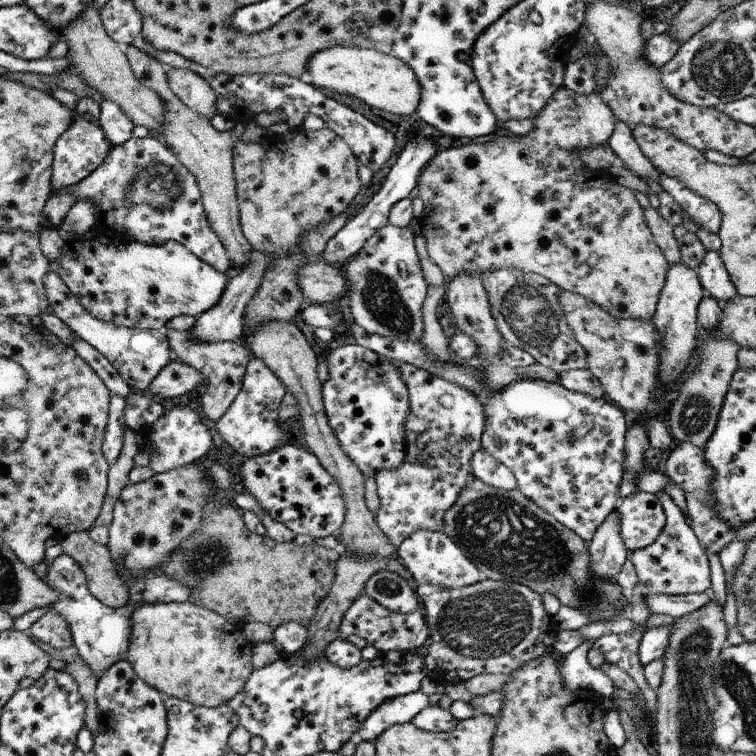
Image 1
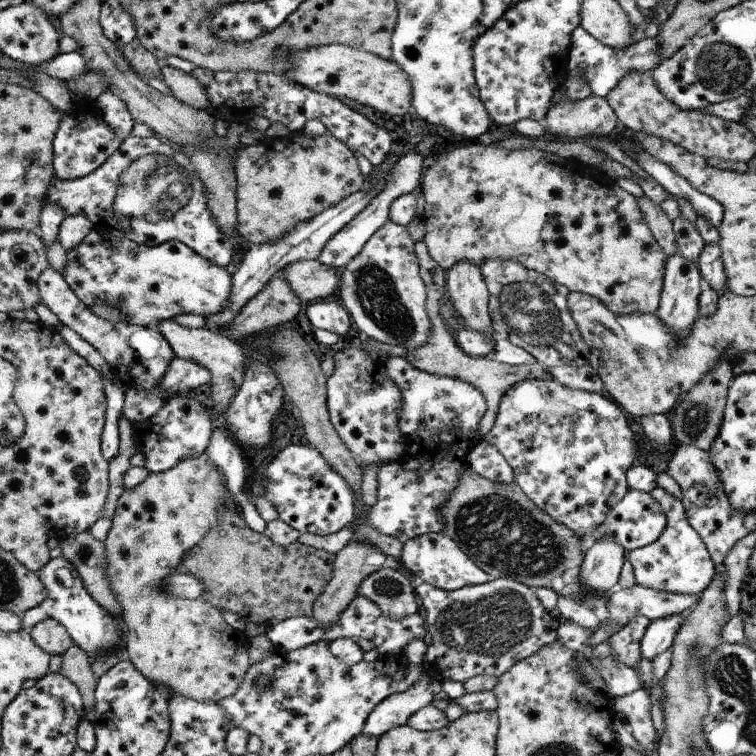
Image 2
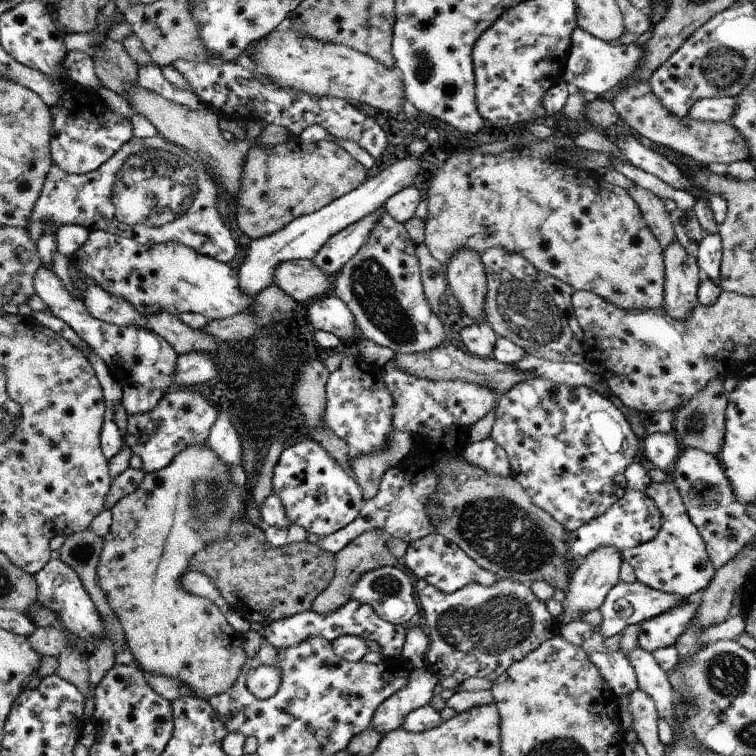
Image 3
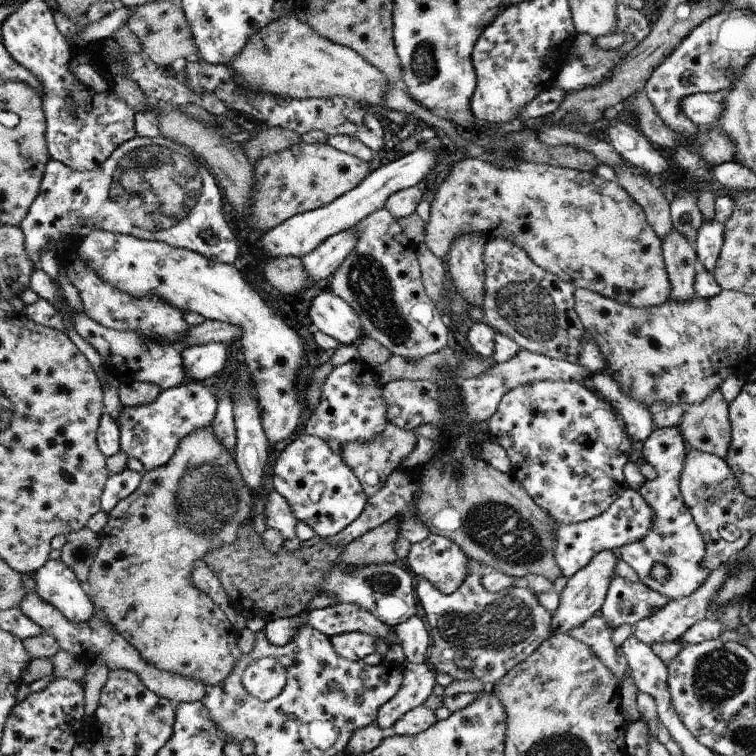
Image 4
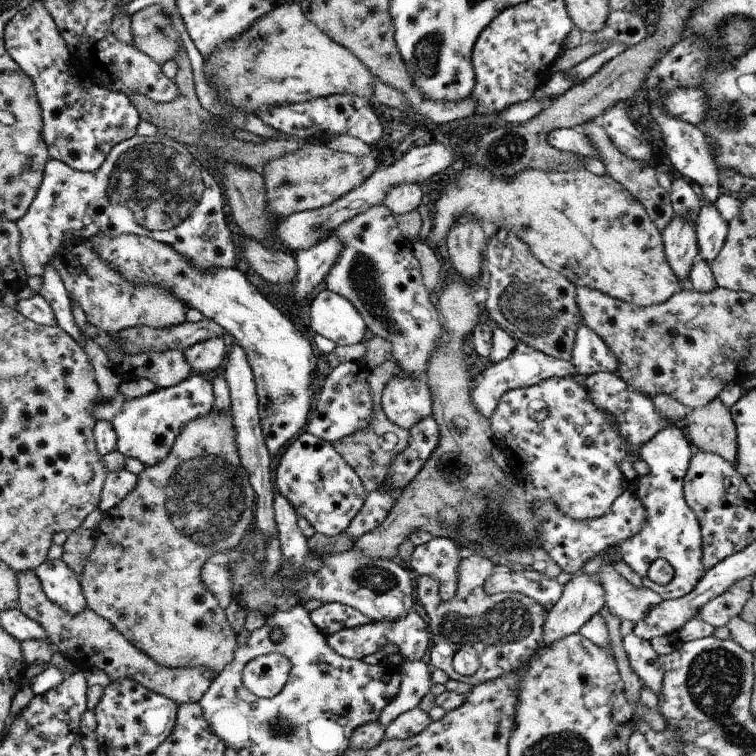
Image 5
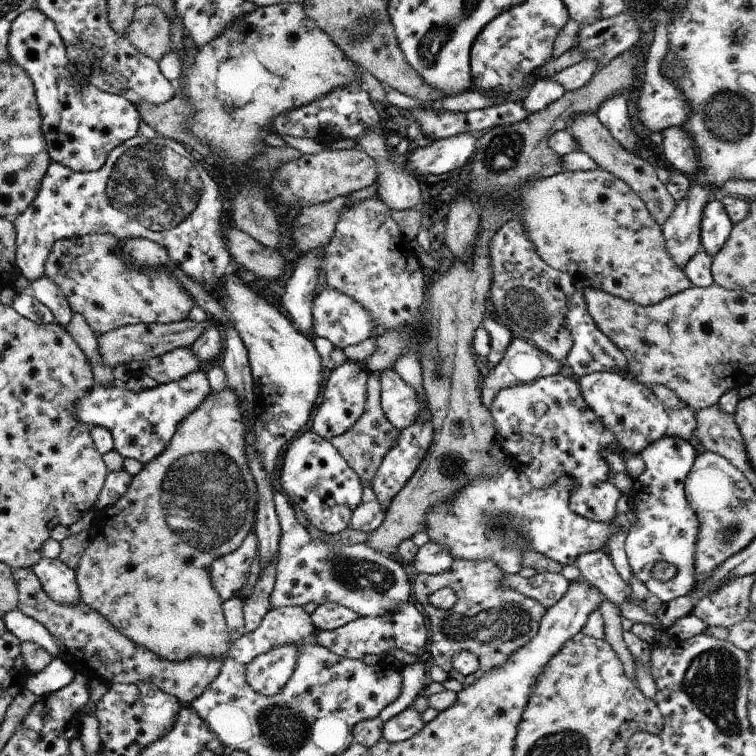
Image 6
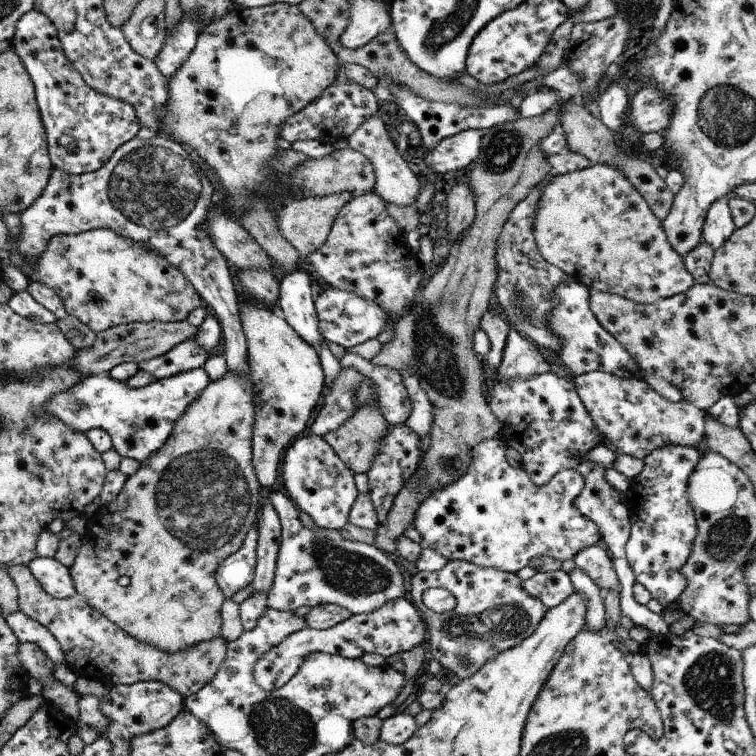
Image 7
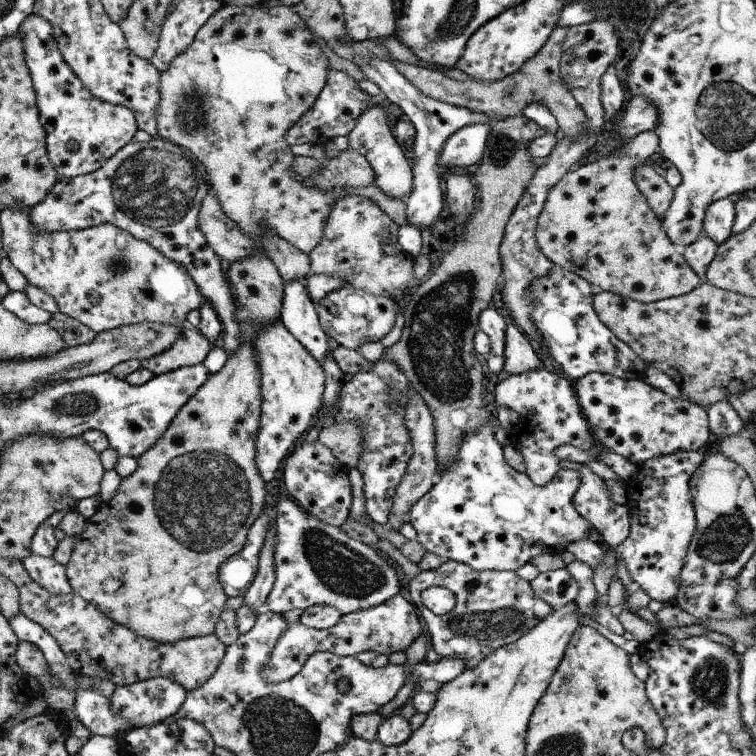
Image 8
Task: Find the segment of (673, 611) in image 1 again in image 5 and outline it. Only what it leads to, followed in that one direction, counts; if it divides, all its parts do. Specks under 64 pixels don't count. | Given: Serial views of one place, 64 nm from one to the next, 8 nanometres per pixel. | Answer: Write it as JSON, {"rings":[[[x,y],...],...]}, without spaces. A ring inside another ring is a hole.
{"rings":[[[598,554],[590,558],[582,572],[598,578],[598,582],[604,588],[605,604],[604,609],[618,620],[628,620],[628,622],[637,623],[646,618],[653,608],[656,608],[663,598],[653,590],[640,586],[636,588],[630,584],[624,576],[620,576],[614,570],[613,562],[608,564],[606,560],[609,557],[605,554]]]}

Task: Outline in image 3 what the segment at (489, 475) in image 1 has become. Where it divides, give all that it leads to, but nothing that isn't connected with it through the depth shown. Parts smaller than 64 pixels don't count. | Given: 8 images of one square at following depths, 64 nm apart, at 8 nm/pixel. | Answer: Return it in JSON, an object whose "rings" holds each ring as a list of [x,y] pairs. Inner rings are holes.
{"rings":[[[486,438],[474,443],[465,445],[465,450],[461,455],[474,466],[482,468],[484,472],[492,476],[502,476],[506,478],[511,475],[511,464],[503,448]]]}

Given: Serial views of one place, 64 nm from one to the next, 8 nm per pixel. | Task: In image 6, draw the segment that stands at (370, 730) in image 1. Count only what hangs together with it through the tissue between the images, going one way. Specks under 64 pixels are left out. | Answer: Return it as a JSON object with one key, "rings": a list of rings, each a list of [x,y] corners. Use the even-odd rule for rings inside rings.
{"rings":[[[425,659],[403,666],[400,672],[402,683],[400,696],[392,704],[385,706],[380,711],[379,717],[382,722],[388,722],[388,720],[398,716],[403,710],[410,708],[418,697],[424,694],[428,667],[428,662]]]}

